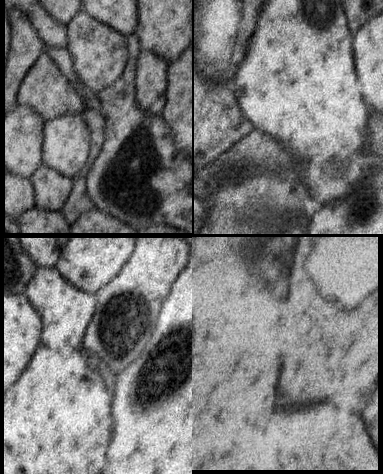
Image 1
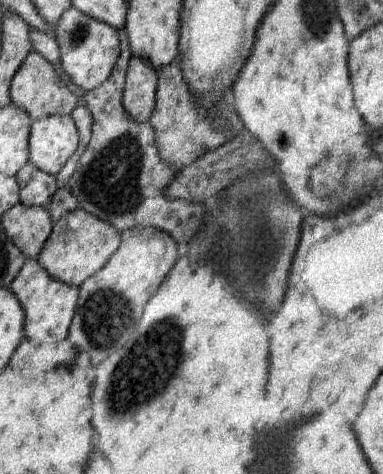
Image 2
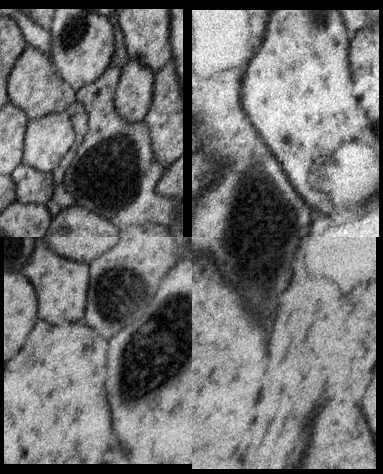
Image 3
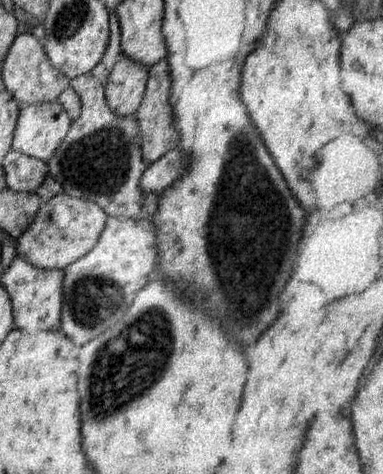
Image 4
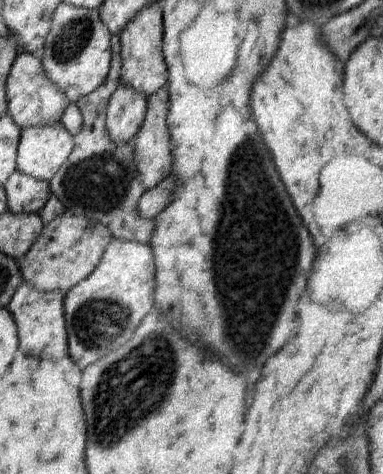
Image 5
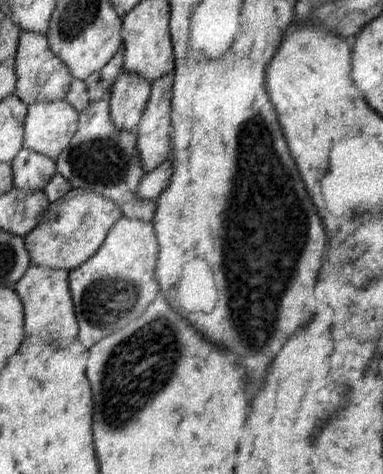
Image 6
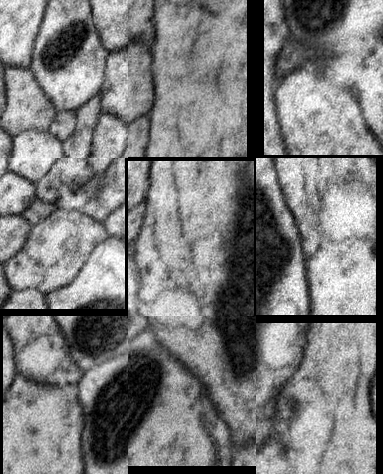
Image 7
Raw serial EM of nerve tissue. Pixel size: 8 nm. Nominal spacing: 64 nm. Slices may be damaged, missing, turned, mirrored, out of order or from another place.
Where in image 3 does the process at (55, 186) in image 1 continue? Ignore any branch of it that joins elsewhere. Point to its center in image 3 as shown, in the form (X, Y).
(34, 188)

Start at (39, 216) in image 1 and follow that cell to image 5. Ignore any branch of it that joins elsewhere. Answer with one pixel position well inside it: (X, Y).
(15, 235)

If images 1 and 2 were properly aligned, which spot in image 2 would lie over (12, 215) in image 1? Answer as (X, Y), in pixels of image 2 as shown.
(0, 209)

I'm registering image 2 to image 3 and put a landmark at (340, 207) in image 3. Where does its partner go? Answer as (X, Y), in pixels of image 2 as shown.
(335, 216)

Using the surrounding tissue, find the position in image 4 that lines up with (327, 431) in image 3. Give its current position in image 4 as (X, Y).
(312, 438)

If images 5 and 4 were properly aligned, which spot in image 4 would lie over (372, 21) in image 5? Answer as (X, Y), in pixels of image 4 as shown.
(368, 5)

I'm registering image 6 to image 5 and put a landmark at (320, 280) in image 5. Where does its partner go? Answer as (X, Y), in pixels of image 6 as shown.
(329, 255)

